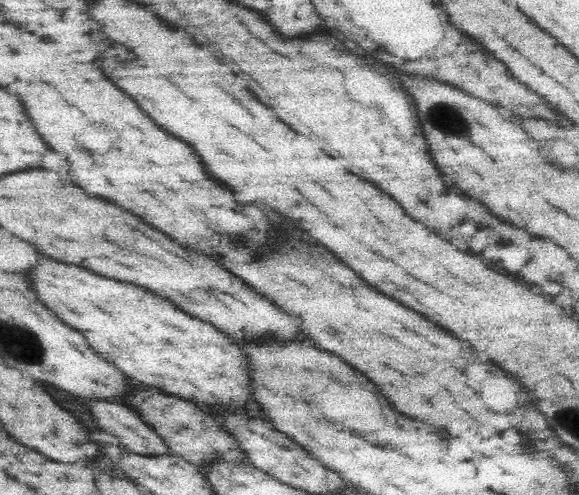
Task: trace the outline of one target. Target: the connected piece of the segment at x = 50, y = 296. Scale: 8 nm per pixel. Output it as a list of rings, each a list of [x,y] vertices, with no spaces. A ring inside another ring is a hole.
[[[38,259],[38,265],[30,271],[32,285],[36,289],[38,299],[52,309],[68,327],[86,335],[88,343],[102,355],[102,359],[114,363],[120,371],[124,371],[130,379],[156,387],[158,391],[166,391],[180,399],[192,401],[196,405],[208,407],[222,407],[222,409],[250,409],[252,405],[258,407],[252,399],[252,389],[248,387],[250,377],[250,361],[240,355],[240,349],[234,343],[214,329],[210,323],[204,323],[188,313],[176,309],[170,301],[148,293],[142,287],[132,283],[120,283],[114,279],[104,279],[92,271],[82,267],[64,265],[52,259]]]

